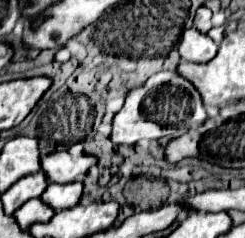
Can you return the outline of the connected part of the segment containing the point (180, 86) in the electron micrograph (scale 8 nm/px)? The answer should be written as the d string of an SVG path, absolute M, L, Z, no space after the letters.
M176 71L152 75L146 85L128 93L124 107L114 117L112 141L118 145L136 145L140 139L178 137L182 131L200 127L206 121L206 109L196 87Z

